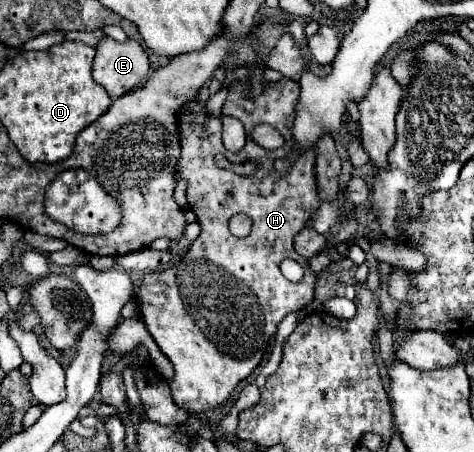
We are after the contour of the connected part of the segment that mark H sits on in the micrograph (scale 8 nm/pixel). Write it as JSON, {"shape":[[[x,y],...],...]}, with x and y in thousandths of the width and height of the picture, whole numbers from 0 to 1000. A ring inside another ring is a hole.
{"shape":[[[517,175],[483,192],[462,259],[441,254],[424,223],[395,228],[373,254],[382,347],[369,383],[395,400],[399,462],[416,476],[424,515],[378,582],[348,600],[310,604],[285,648],[297,710],[365,803],[369,830],[361,838],[361,869],[365,887],[386,905],[424,914],[470,896],[496,852],[525,834],[546,808],[597,701],[635,688],[660,662],[669,604],[652,591],[652,577],[618,551],[622,520],[656,502],[656,480],[673,462],[665,325],[652,325],[631,352],[614,352],[631,201],[627,179],[601,175],[601,188],[555,179],[551,210],[521,215],[530,210],[530,179]],[[475,254],[500,259],[517,277],[521,316],[504,338],[487,338],[470,325],[466,259]],[[551,272],[580,281],[601,303],[601,325],[568,334],[542,321],[525,294]],[[458,338],[470,338],[487,361],[517,361],[521,347],[546,347],[546,365],[555,369],[530,392],[508,392],[492,378],[462,374],[449,356]],[[584,347],[601,347],[614,361],[597,392],[576,369]],[[500,471],[517,471],[534,485],[534,507],[517,529],[492,524],[479,502],[483,485]],[[601,569],[639,586],[639,622],[614,626],[593,608],[589,586]]]}

